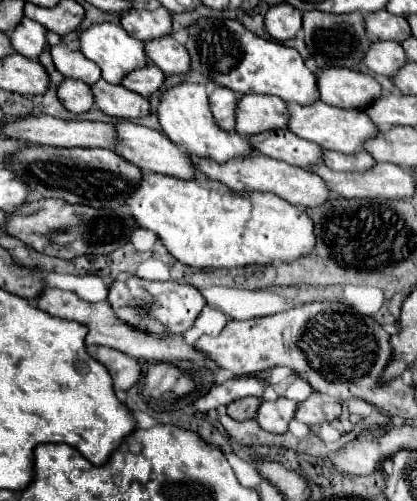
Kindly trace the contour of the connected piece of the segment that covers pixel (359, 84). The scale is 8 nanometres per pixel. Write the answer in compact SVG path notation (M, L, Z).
M327 68L317 76L321 100L337 108L365 110L381 98L381 86L375 78L347 68Z

